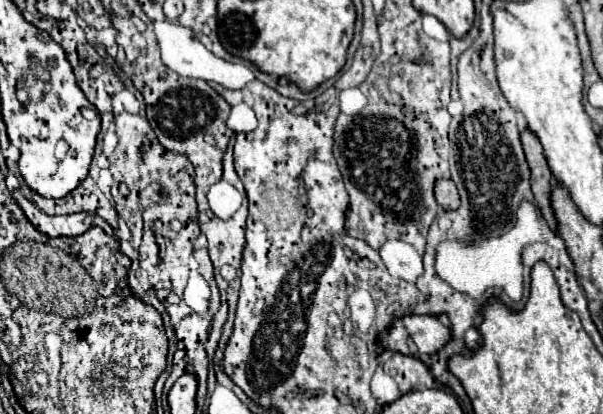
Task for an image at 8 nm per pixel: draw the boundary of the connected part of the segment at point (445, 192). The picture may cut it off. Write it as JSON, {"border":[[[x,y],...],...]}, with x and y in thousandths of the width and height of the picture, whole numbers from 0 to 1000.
{"border":[[[731,432],[731,437],[721,442],[721,476],[725,476],[728,495],[738,500],[741,510],[758,505],[761,490],[765,490],[765,486],[761,486],[761,461],[758,461],[758,452],[751,447],[748,432]]]}

